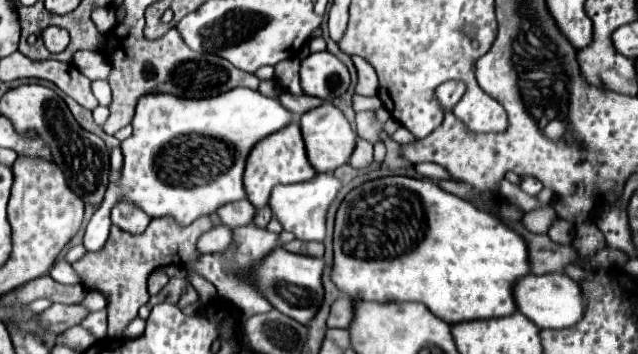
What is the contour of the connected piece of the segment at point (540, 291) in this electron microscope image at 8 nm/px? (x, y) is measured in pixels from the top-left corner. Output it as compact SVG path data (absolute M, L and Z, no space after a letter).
M529 275L517 287L517 309L541 329L565 329L577 325L587 309L587 299L577 281L567 275Z

